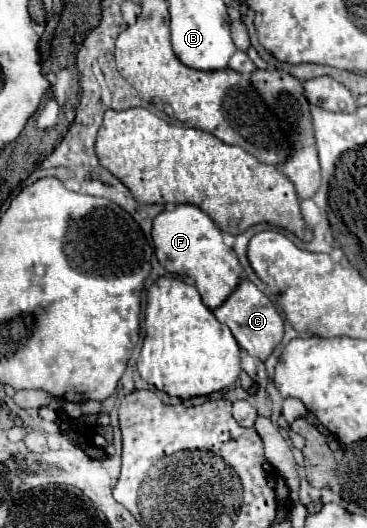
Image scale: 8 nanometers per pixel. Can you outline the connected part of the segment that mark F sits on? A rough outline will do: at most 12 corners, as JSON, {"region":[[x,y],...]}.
{"region":[[200,208],[154,218],[158,262],[210,310],[236,290],[236,252]]}

